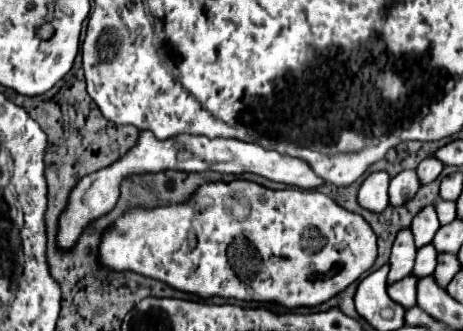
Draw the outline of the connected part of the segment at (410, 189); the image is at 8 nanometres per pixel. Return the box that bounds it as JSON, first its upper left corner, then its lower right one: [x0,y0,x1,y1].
[388,170,420,206]

